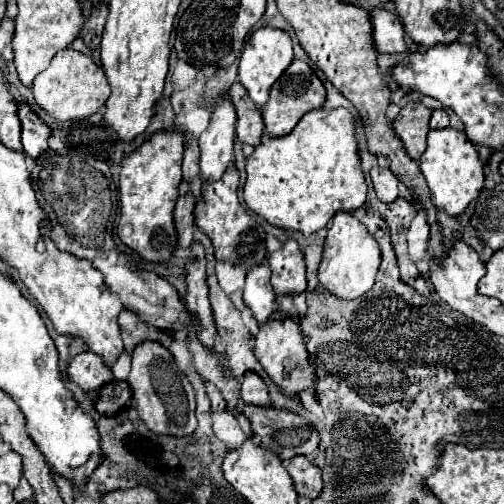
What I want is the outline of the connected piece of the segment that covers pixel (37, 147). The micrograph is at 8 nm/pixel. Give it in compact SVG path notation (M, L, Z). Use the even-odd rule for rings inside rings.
M27 105L19 107L19 119L23 127L23 151L37 159L43 151L49 149L47 139L51 137L51 129Z

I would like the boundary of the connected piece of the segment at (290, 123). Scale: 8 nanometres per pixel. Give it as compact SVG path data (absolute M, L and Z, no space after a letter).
M295 59L291 63L291 67L281 75L281 79L275 81L275 85L271 89L271 97L263 109L265 129L273 137L283 137L299 123L299 119L305 113L323 107L323 103L325 103L325 87L321 83L321 79L313 73L313 69L307 63Z

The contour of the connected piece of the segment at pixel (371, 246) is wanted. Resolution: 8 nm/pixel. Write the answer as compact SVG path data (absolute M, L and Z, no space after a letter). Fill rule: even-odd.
M339 211L329 225L325 253L319 267L319 283L341 299L355 299L371 291L379 265L381 249L377 241L369 235L367 227L361 221L357 221L351 213Z

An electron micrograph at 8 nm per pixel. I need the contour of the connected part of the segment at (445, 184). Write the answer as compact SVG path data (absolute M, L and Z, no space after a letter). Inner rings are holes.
M443 109L433 111L429 125L431 129L439 129L439 131L429 131L427 149L419 159L419 167L421 167L421 173L425 175L427 187L431 189L433 203L437 205L437 209L445 211L451 217L459 217L467 209L467 205L479 197L483 189L483 183L485 183L483 163L479 161L477 149L467 139L467 135L453 127L447 127L449 115Z

